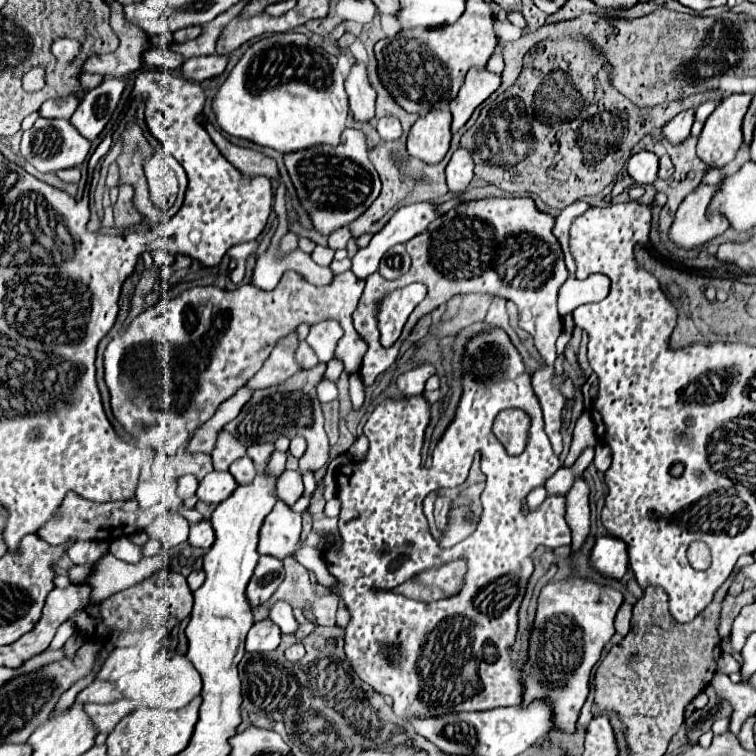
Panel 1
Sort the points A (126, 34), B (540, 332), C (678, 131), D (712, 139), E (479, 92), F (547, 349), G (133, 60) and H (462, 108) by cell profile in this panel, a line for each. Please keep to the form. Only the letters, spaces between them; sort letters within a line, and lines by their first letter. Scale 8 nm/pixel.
A G
B F
C
D
E H

